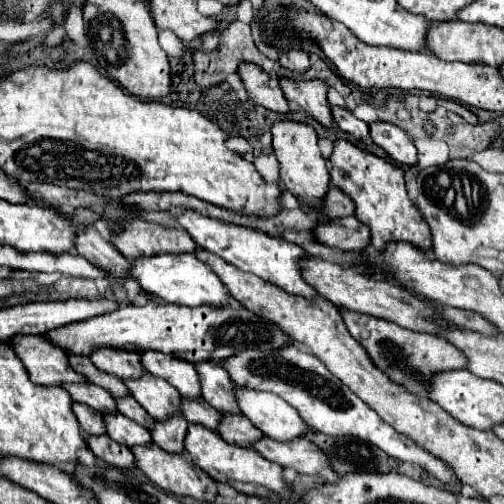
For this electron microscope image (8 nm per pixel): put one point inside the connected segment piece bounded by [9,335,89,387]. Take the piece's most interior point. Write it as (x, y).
(47, 364)

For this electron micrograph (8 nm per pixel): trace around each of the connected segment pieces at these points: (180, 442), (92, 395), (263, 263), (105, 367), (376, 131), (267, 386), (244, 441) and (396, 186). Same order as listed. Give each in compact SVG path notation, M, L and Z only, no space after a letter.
M177 417L177 421L165 421L165 425L155 423L153 443L159 445L167 453L185 453L185 435L187 435L187 421Z
M69 385L69 395L73 397L73 401L87 403L99 413L117 413L115 397L107 389L101 389L97 385Z
M189 211L183 213L183 215L179 215L177 223L187 229L187 233L193 237L193 241L199 247L203 247L205 251L209 251L209 253L225 259L227 263L235 265L237 269L253 273L253 275L261 277L263 281L273 283L273 285L281 287L283 291L287 291L291 295L305 297L309 301L313 301L313 299L319 297L319 293L301 275L301 263L307 259L307 253L299 245L289 243L285 239L271 237L271 235L255 231L255 229L247 229L247 227L233 225L233 223L215 221L211 217L189 213Z
M97 349L95 353L91 353L91 361L97 365L97 369L111 373L123 381L139 379L147 373L137 353L121 349Z
M375 121L369 123L369 131L371 131L371 139L379 147L383 147L397 163L401 165L417 163L417 147L413 145L413 141L403 129L387 121Z
M291 343L283 345L279 349L273 349L273 351L261 351L261 349L247 347L247 349L233 353L231 357L219 359L215 363L219 363L229 373L229 377L235 381L235 385L253 389L253 391L275 393L281 399L285 399L289 405L293 405L299 411L299 415L305 419L305 423L311 429L317 429L331 437L347 437L349 435L349 437L369 441L369 443L377 445L379 449L383 449L389 457L395 457L397 461L403 461L403 463L407 461L407 463L419 465L429 475L443 481L445 485L453 485L457 489L463 487L463 483L459 481L455 471L445 461L437 459L433 453L429 453L427 449L423 449L421 445L411 441L407 435L403 435L403 433L395 431L391 425L387 425L347 385L343 385L337 377L333 377L329 373L329 369L315 355L311 355L303 347L297 347Z
M223 415L219 435L237 447L253 447L253 443L263 439L263 433L243 415Z
M347 139L335 141L335 149L329 161L333 165L329 173L331 183L353 199L355 217L371 229L373 249L385 247L387 241L407 241L417 243L425 251L429 249L429 227L425 225L425 221L421 221L421 213L417 213L417 207L409 199L403 171L397 165L355 147Z

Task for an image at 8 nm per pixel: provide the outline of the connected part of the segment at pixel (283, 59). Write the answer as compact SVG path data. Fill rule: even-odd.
M291 47L291 49L281 51L279 63L283 67L295 69L295 71L307 71L309 69L309 57L307 57L307 53L301 47Z

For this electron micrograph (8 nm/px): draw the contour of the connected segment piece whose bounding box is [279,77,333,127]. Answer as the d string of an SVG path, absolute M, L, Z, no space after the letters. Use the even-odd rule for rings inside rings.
M281 77L279 85L285 93L287 99L295 101L299 107L309 111L321 125L331 127L333 117L329 113L329 103L327 103L327 83L321 79L309 79L309 81L295 81Z

